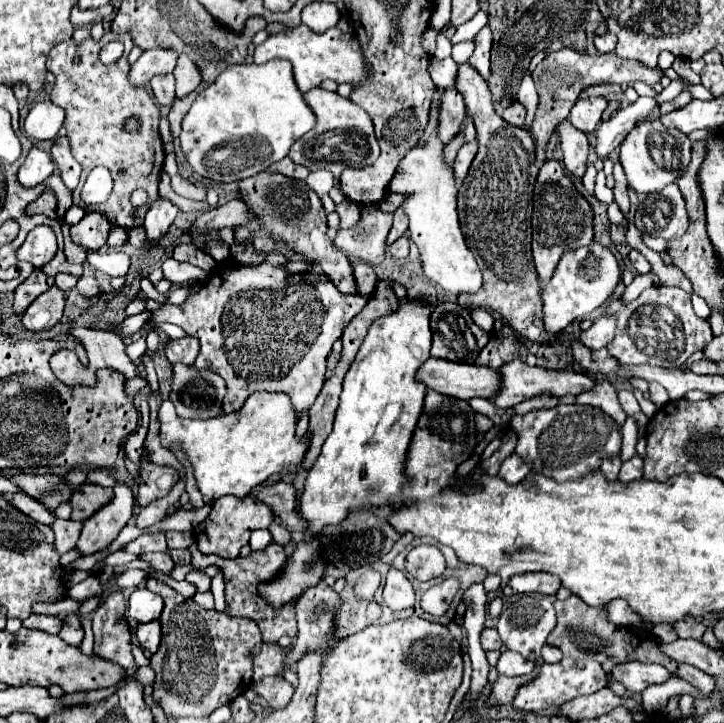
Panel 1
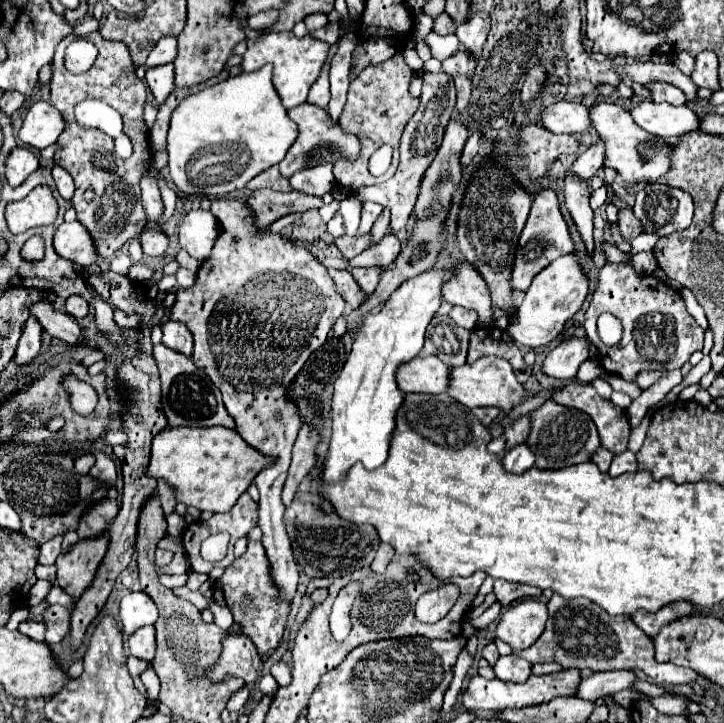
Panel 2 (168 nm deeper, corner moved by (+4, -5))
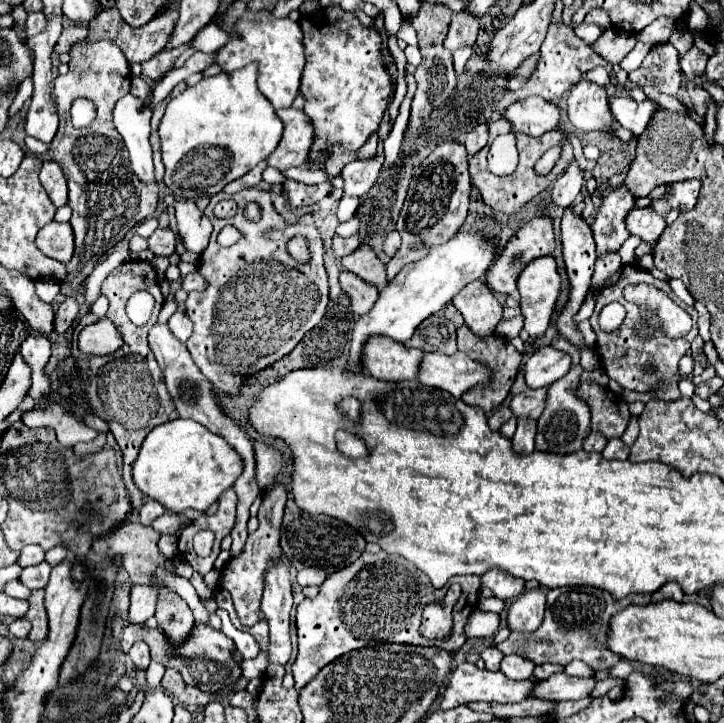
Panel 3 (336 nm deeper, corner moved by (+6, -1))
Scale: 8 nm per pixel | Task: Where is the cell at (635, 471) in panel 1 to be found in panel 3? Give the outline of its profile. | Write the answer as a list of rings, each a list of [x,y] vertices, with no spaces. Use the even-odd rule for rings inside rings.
[[[610,438],[606,448],[602,450],[602,456],[606,460],[628,460],[630,448],[620,440],[620,438]]]

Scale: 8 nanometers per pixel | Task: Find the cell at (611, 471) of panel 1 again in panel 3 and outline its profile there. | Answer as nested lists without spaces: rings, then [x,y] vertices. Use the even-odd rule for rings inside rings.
[[[592,430],[592,432],[586,436],[586,440],[584,440],[584,450],[586,450],[586,452],[602,452],[604,446],[606,446],[606,438],[604,438],[604,434],[598,432],[598,430]]]

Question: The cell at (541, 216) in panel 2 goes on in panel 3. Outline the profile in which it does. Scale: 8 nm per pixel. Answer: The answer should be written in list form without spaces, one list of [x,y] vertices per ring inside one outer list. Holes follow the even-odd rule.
[[[536,216],[530,222],[526,222],[516,234],[514,238],[504,246],[500,258],[490,266],[490,270],[486,272],[486,280],[484,284],[496,292],[496,294],[514,294],[516,286],[514,280],[518,278],[518,272],[522,272],[522,268],[544,254],[550,254],[554,250],[554,228],[552,228],[552,220],[548,216]]]

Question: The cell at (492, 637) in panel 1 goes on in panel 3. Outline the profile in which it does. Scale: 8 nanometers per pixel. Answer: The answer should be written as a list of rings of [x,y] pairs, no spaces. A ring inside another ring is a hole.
[[[492,646],[492,648],[486,648],[480,656],[482,656],[482,660],[484,660],[484,664],[486,664],[488,670],[494,670],[494,672],[500,670],[500,662],[502,662],[504,654],[498,652],[494,646]]]

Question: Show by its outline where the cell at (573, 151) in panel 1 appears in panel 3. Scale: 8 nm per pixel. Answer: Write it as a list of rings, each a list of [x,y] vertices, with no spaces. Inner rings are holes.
[[[568,208],[564,212],[562,226],[560,226],[560,240],[562,240],[562,258],[564,258],[566,274],[568,274],[568,280],[570,280],[570,290],[568,290],[568,302],[566,302],[566,306],[562,308],[562,312],[560,312],[558,320],[556,320],[556,330],[558,330],[558,336],[562,336],[564,340],[572,342],[580,350],[584,370],[594,370],[594,366],[598,364],[598,356],[594,354],[592,348],[584,350],[584,346],[582,346],[584,340],[582,340],[578,324],[574,320],[574,316],[578,314],[578,310],[580,310],[584,298],[586,298],[586,292],[590,288],[590,280],[592,280],[592,274],[594,274],[594,262],[596,262],[596,256],[594,256],[594,238],[590,236],[590,226],[582,220],[582,216],[574,216],[572,208]]]

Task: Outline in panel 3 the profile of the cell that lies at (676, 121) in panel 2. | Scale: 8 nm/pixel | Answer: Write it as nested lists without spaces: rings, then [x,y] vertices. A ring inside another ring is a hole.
[[[624,96],[608,98],[608,106],[610,106],[614,120],[618,120],[618,124],[622,128],[630,130],[634,136],[640,136],[642,128],[646,128],[646,124],[650,122],[650,116],[658,108],[650,100],[634,102],[632,98],[624,98]]]

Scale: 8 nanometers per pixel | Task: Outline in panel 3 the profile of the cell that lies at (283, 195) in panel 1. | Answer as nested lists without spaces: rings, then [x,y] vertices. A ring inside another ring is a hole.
[[[350,272],[340,274],[340,286],[348,294],[348,298],[352,302],[352,310],[356,314],[370,312],[370,308],[374,306],[376,298],[378,298],[378,288],[376,286],[364,282],[362,278],[358,278],[356,274],[350,274]]]

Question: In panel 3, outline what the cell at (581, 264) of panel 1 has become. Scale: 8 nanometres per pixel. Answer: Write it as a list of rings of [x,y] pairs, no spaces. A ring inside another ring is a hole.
[[[552,256],[532,260],[516,280],[520,292],[520,308],[524,314],[524,330],[540,336],[550,324],[554,304],[560,292],[560,274]]]

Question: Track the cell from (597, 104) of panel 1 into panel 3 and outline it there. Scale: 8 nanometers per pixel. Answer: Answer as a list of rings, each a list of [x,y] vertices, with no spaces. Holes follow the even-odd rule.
[[[530,96],[526,100],[516,100],[502,114],[514,132],[524,132],[528,136],[542,136],[550,132],[560,122],[560,110],[552,102],[538,100],[538,96]]]

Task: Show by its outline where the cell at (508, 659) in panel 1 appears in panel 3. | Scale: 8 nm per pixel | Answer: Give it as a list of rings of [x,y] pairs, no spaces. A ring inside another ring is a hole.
[[[512,654],[512,656],[504,656],[500,670],[512,680],[528,680],[528,678],[532,678],[534,664],[522,656]]]

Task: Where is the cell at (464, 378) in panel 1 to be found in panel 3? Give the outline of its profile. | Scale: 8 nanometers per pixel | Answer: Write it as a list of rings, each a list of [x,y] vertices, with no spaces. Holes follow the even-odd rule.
[[[376,334],[366,340],[360,366],[364,372],[378,380],[398,382],[414,380],[418,376],[418,360],[422,360],[422,350],[406,348],[392,338]]]

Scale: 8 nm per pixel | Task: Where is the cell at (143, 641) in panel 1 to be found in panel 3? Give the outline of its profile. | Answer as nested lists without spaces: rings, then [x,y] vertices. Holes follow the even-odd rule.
[[[134,642],[134,646],[130,648],[128,656],[132,658],[136,670],[146,670],[150,664],[150,650],[146,648],[144,642]]]

